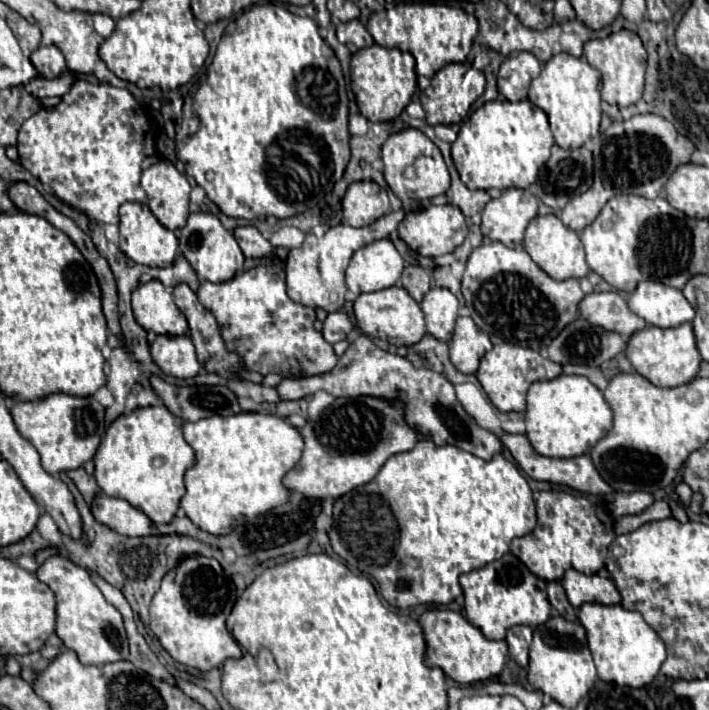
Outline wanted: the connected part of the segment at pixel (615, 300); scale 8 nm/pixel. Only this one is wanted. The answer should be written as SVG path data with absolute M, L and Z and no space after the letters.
M591 293L581 299L579 317L585 317L591 325L601 325L603 329L633 335L635 331L645 327L645 321L629 311L623 295L611 293Z

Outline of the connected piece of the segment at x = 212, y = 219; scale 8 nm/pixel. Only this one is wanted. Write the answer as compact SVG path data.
M193 213L187 221L187 225L179 231L179 251L185 255L185 259L193 265L197 275L211 283L229 281L235 273L243 269L243 253L237 245L231 231L227 231L221 221L211 213Z

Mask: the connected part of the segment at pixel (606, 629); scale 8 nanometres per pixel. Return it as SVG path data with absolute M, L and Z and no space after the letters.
M583 603L579 609L579 621L587 631L589 649L599 679L627 687L643 687L655 679L661 663L665 661L665 643L645 623L641 613L627 611L621 605Z

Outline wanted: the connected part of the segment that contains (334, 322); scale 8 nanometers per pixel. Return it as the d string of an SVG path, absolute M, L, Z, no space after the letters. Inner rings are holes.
M337 311L337 313L329 313L325 323L323 323L323 337L327 343L337 343L337 341L343 341L347 339L347 335L353 331L353 325L349 321L349 317L343 313L343 311Z

